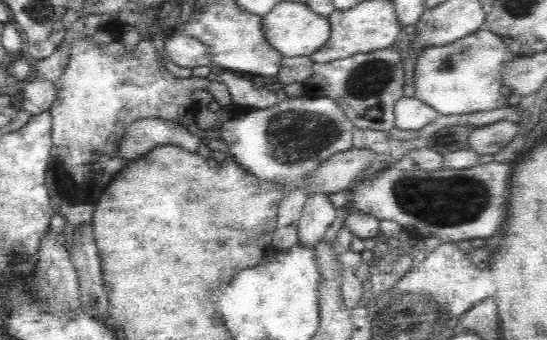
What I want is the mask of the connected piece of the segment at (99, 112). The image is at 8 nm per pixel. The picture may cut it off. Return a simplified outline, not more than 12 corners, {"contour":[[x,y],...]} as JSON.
{"contour":[[83,33],[53,83],[51,207],[68,237],[127,164],[138,119],[178,122],[197,89],[176,78],[142,34],[134,54]]}

